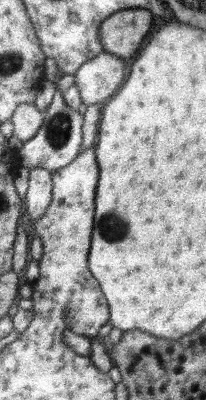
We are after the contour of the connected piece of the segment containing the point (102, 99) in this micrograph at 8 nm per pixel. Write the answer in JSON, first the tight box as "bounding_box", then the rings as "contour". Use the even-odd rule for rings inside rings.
{"bounding_box":[75,51,128,105],"contour":[[[107,51],[85,61],[75,73],[82,103],[104,105],[124,81],[126,64],[128,61]]]}

